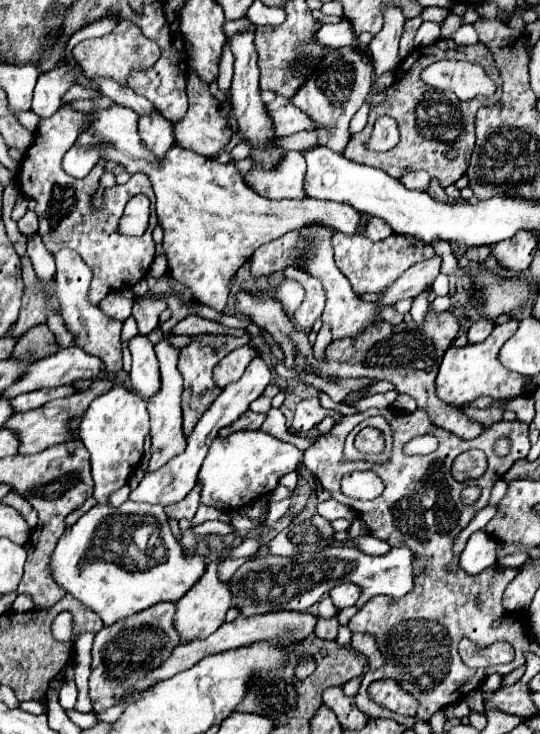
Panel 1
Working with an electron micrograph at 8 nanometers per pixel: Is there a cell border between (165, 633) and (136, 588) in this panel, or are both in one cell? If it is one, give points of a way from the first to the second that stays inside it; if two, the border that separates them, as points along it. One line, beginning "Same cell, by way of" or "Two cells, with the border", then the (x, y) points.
Two cells, with the border (104, 626), (110, 627), (121, 619), (126, 619), (157, 603), (171, 602), (176, 604)

